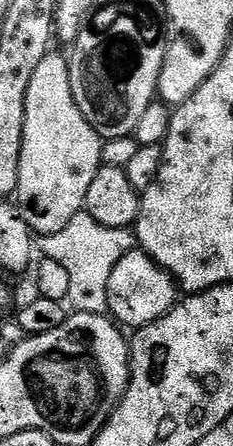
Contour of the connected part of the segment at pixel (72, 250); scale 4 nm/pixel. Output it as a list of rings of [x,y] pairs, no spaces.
[[[85,211],[74,216],[67,227],[58,232],[43,234],[38,241],[41,256],[56,260],[68,272],[68,279],[71,280],[67,297],[69,306],[75,312],[100,315],[109,312],[107,289],[112,269],[135,245],[136,235],[131,228],[104,227]]]

